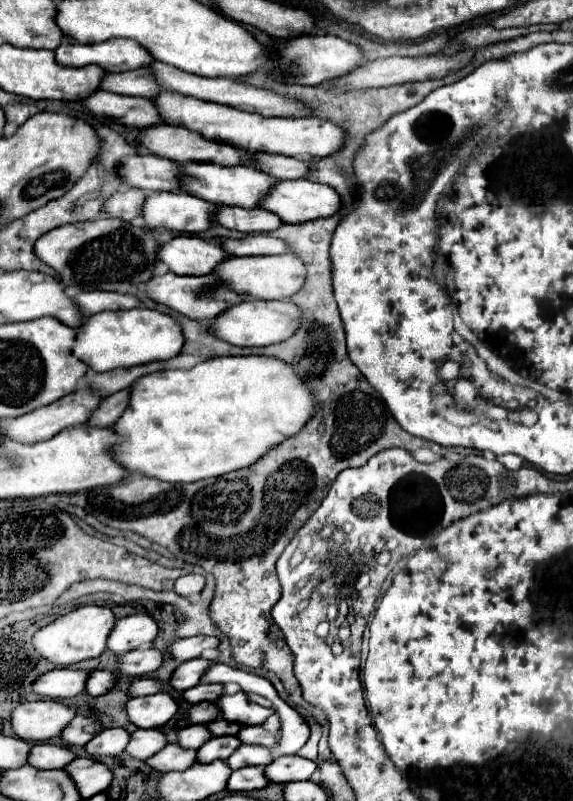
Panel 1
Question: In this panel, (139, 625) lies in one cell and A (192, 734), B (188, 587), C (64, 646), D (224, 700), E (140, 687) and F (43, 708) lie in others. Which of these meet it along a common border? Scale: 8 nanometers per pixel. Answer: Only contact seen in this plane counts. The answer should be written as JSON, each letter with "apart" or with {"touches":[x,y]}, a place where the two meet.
{"A":"apart","B":"apart","C":{"touches":[108,634]},"D":"apart","E":"apart","F":"apart"}

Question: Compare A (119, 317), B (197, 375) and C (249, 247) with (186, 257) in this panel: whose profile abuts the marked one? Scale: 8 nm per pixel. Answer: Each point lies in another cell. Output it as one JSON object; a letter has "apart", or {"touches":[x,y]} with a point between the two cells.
{"A":"apart","B":"apart","C":{"touches":[223,248]}}

